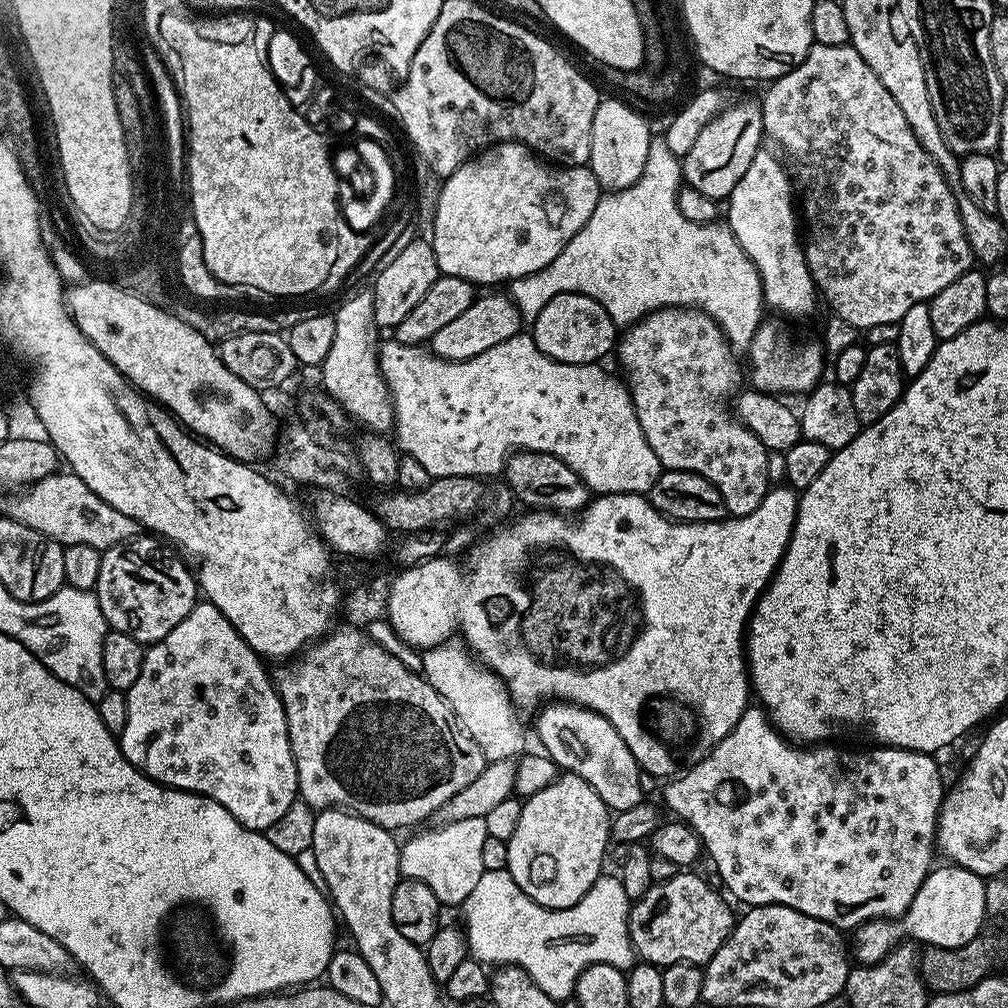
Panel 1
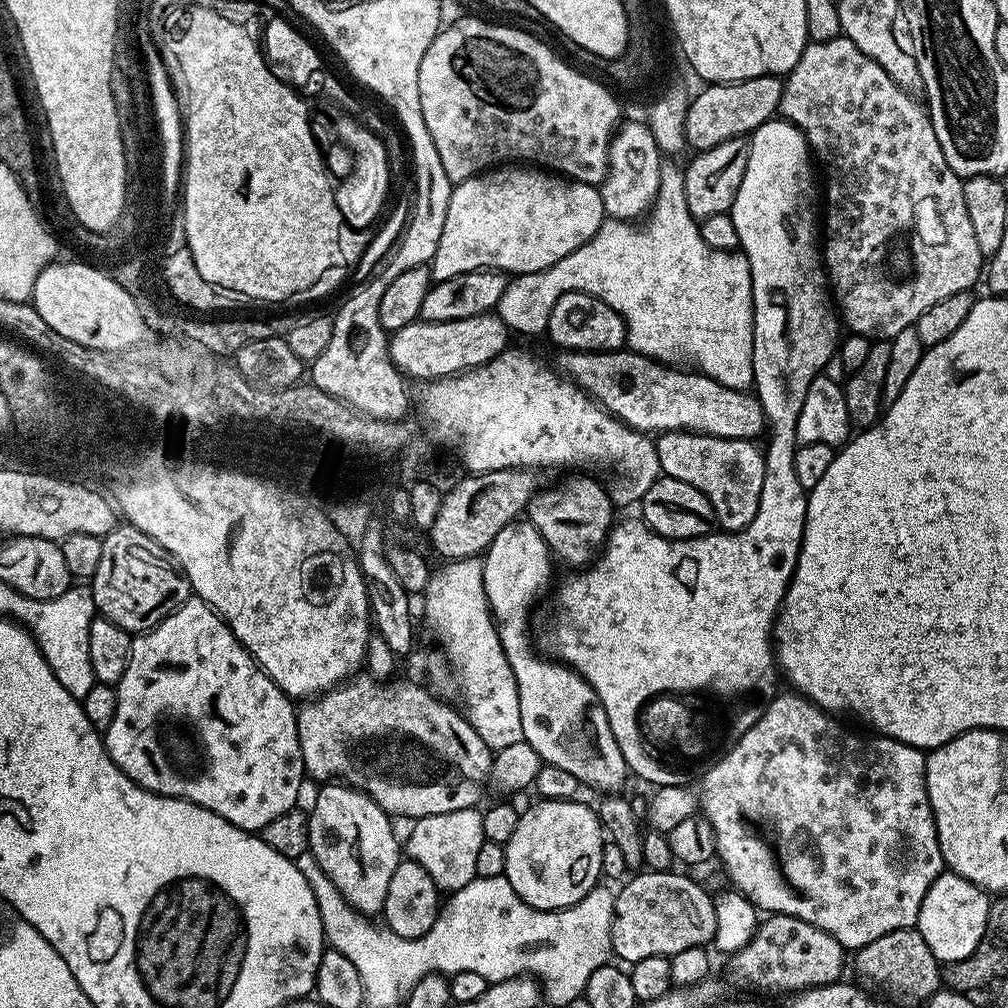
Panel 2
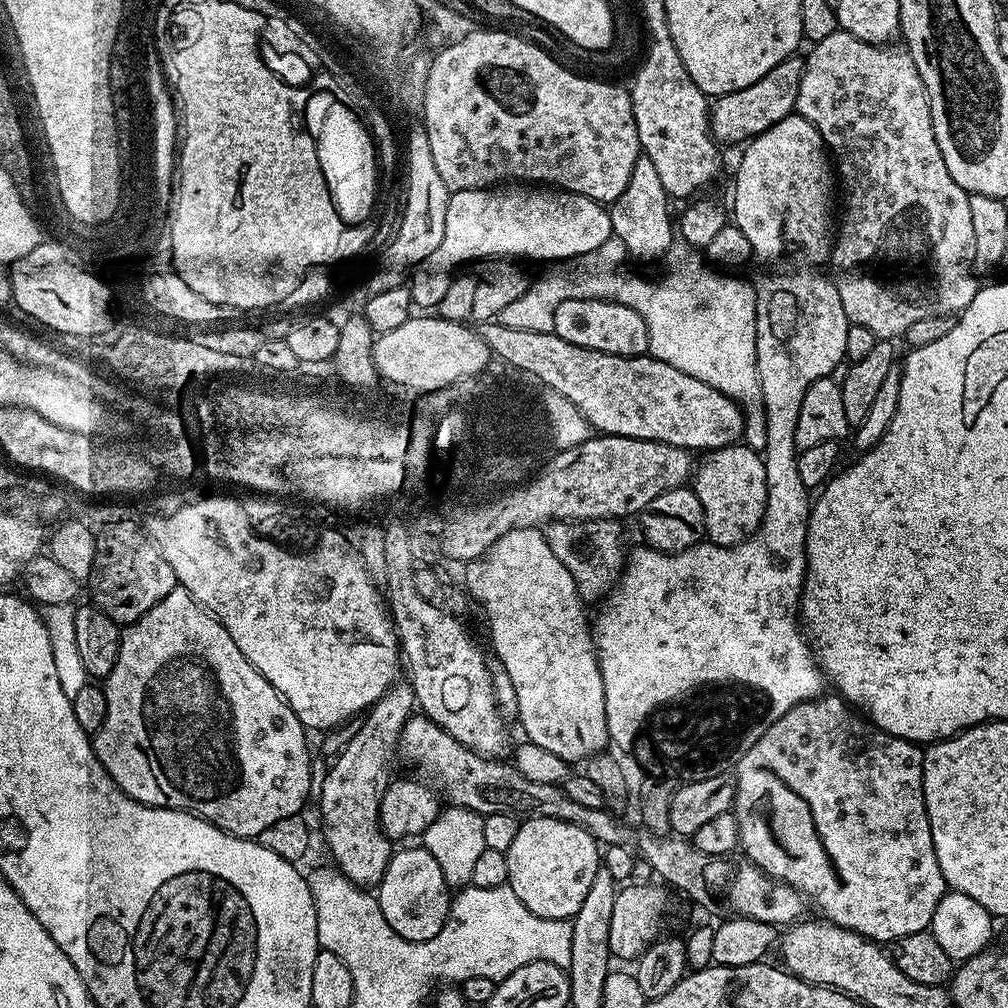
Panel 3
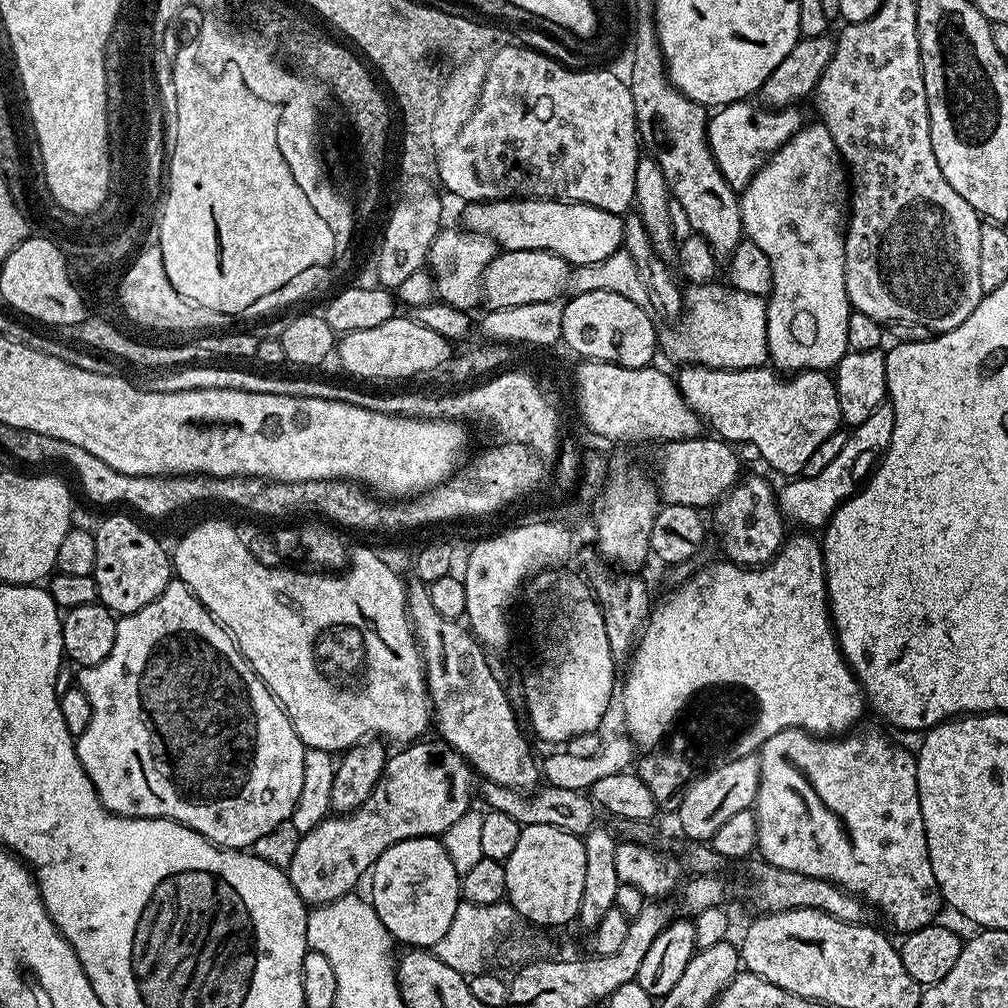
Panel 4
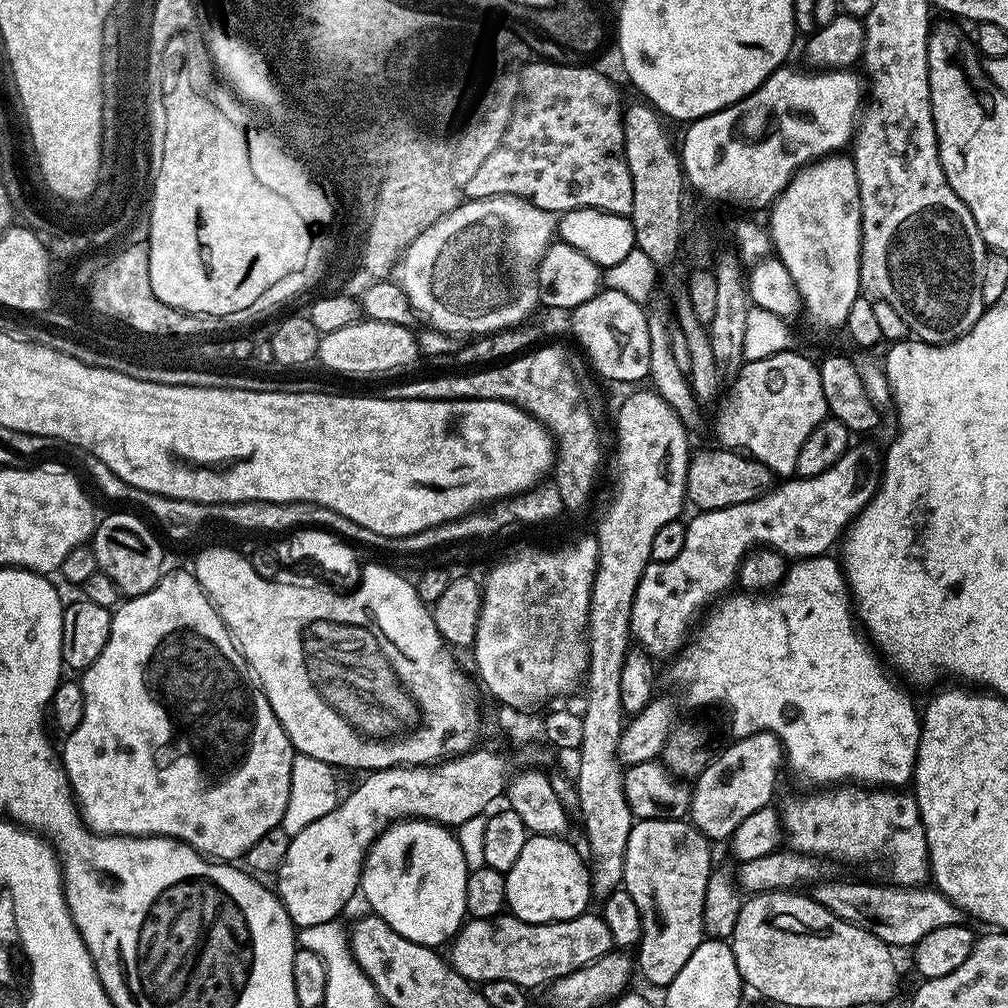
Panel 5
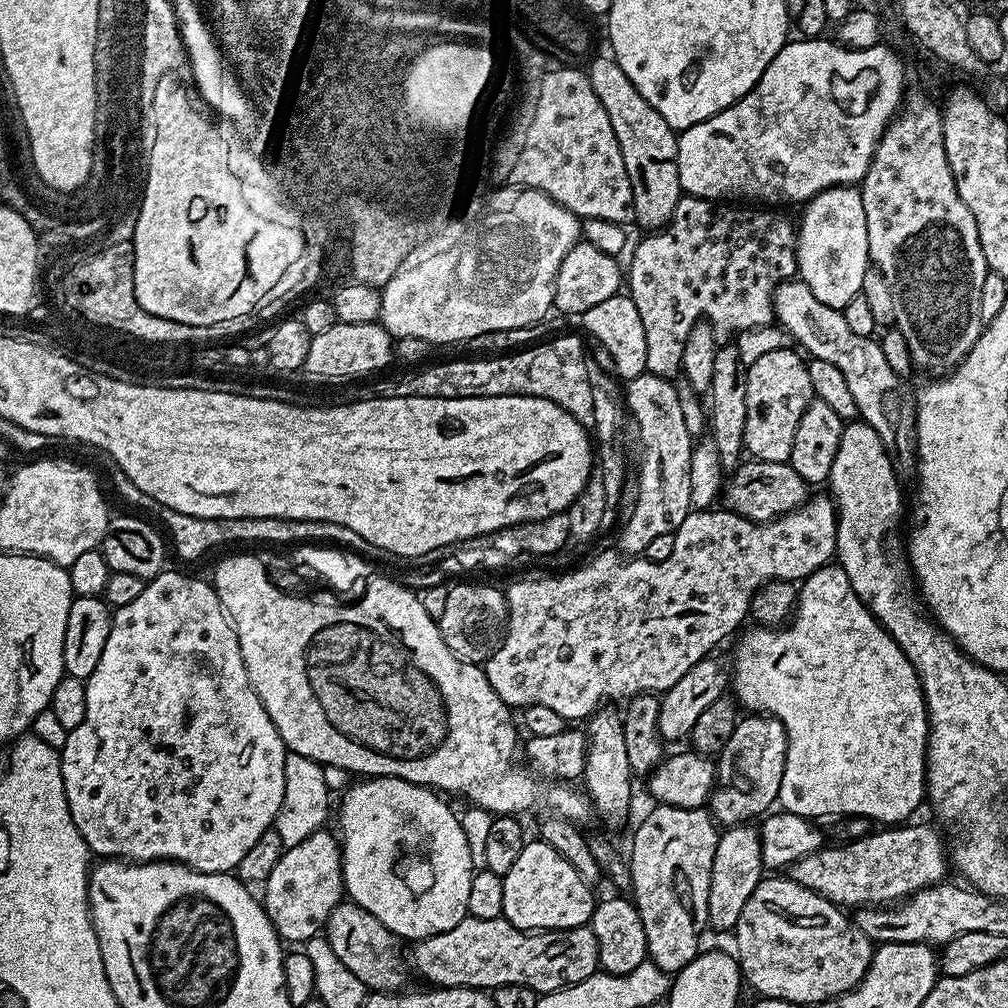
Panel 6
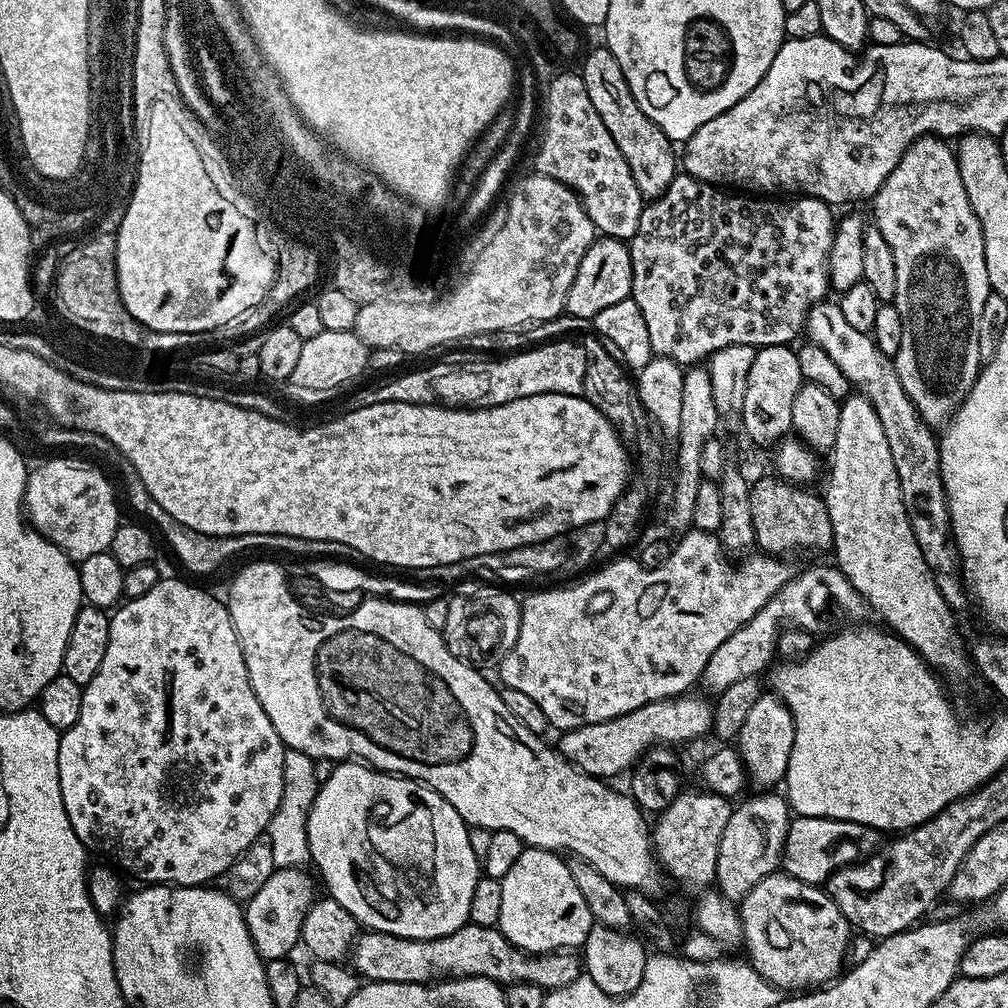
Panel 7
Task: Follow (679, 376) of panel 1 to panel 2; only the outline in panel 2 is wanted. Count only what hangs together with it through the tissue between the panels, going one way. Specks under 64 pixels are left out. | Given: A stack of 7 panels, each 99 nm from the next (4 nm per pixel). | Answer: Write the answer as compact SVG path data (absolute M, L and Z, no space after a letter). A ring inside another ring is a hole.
M662 432L655 437L661 473L702 490L714 506L717 525L726 532L740 532L754 522L762 498L764 454L751 440L704 436L700 432Z

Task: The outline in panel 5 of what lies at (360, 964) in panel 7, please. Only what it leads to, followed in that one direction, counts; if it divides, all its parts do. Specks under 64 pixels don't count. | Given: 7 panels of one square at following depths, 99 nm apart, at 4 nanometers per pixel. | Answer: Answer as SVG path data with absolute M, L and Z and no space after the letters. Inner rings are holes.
M589 910L578 918L562 920L559 924L531 924L522 922L517 916L511 914L501 914L493 920L469 919L451 941L451 948L452 968L458 970L458 974L462 974L462 978L472 981L473 985L482 986L486 982L505 980L506 982L518 982L518 986L535 990L540 987L543 989L545 986L551 985L552 981L562 978L565 970L581 968L602 958L606 953L613 951L614 943L603 916Z

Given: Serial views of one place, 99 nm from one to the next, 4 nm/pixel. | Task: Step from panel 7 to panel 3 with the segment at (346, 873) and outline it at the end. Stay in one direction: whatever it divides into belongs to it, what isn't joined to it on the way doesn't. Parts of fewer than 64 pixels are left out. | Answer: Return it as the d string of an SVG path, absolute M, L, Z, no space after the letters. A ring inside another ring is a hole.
M423 846L393 851L378 885L380 909L390 926L402 938L422 942L434 938L448 917L450 887L434 855Z

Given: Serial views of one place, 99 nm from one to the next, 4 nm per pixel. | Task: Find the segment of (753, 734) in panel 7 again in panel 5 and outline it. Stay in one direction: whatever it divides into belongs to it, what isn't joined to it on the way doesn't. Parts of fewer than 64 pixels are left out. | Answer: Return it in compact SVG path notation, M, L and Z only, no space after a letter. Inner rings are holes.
M759 732L753 736L737 739L720 757L718 755L705 766L703 772L694 780L692 801L688 807L690 822L709 842L727 841L742 826L745 818L750 818L754 810L762 810L773 803L772 795L776 792L776 775L782 768L782 742L772 732Z

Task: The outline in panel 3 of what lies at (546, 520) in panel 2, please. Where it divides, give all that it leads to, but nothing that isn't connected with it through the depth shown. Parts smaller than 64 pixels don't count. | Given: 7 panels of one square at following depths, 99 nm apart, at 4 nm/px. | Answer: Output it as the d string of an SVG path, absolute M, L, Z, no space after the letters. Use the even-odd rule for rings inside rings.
M561 520L547 525L546 535L549 546L555 557L560 560L566 570L577 583L577 590L583 601L600 600L609 595L619 585L620 577L626 567L624 556L624 532L620 529L621 521L615 520Z

